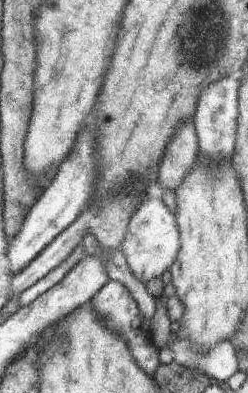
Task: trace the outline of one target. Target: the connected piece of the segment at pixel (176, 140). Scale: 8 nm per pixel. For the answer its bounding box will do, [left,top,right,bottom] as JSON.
[157,121,198,191]

